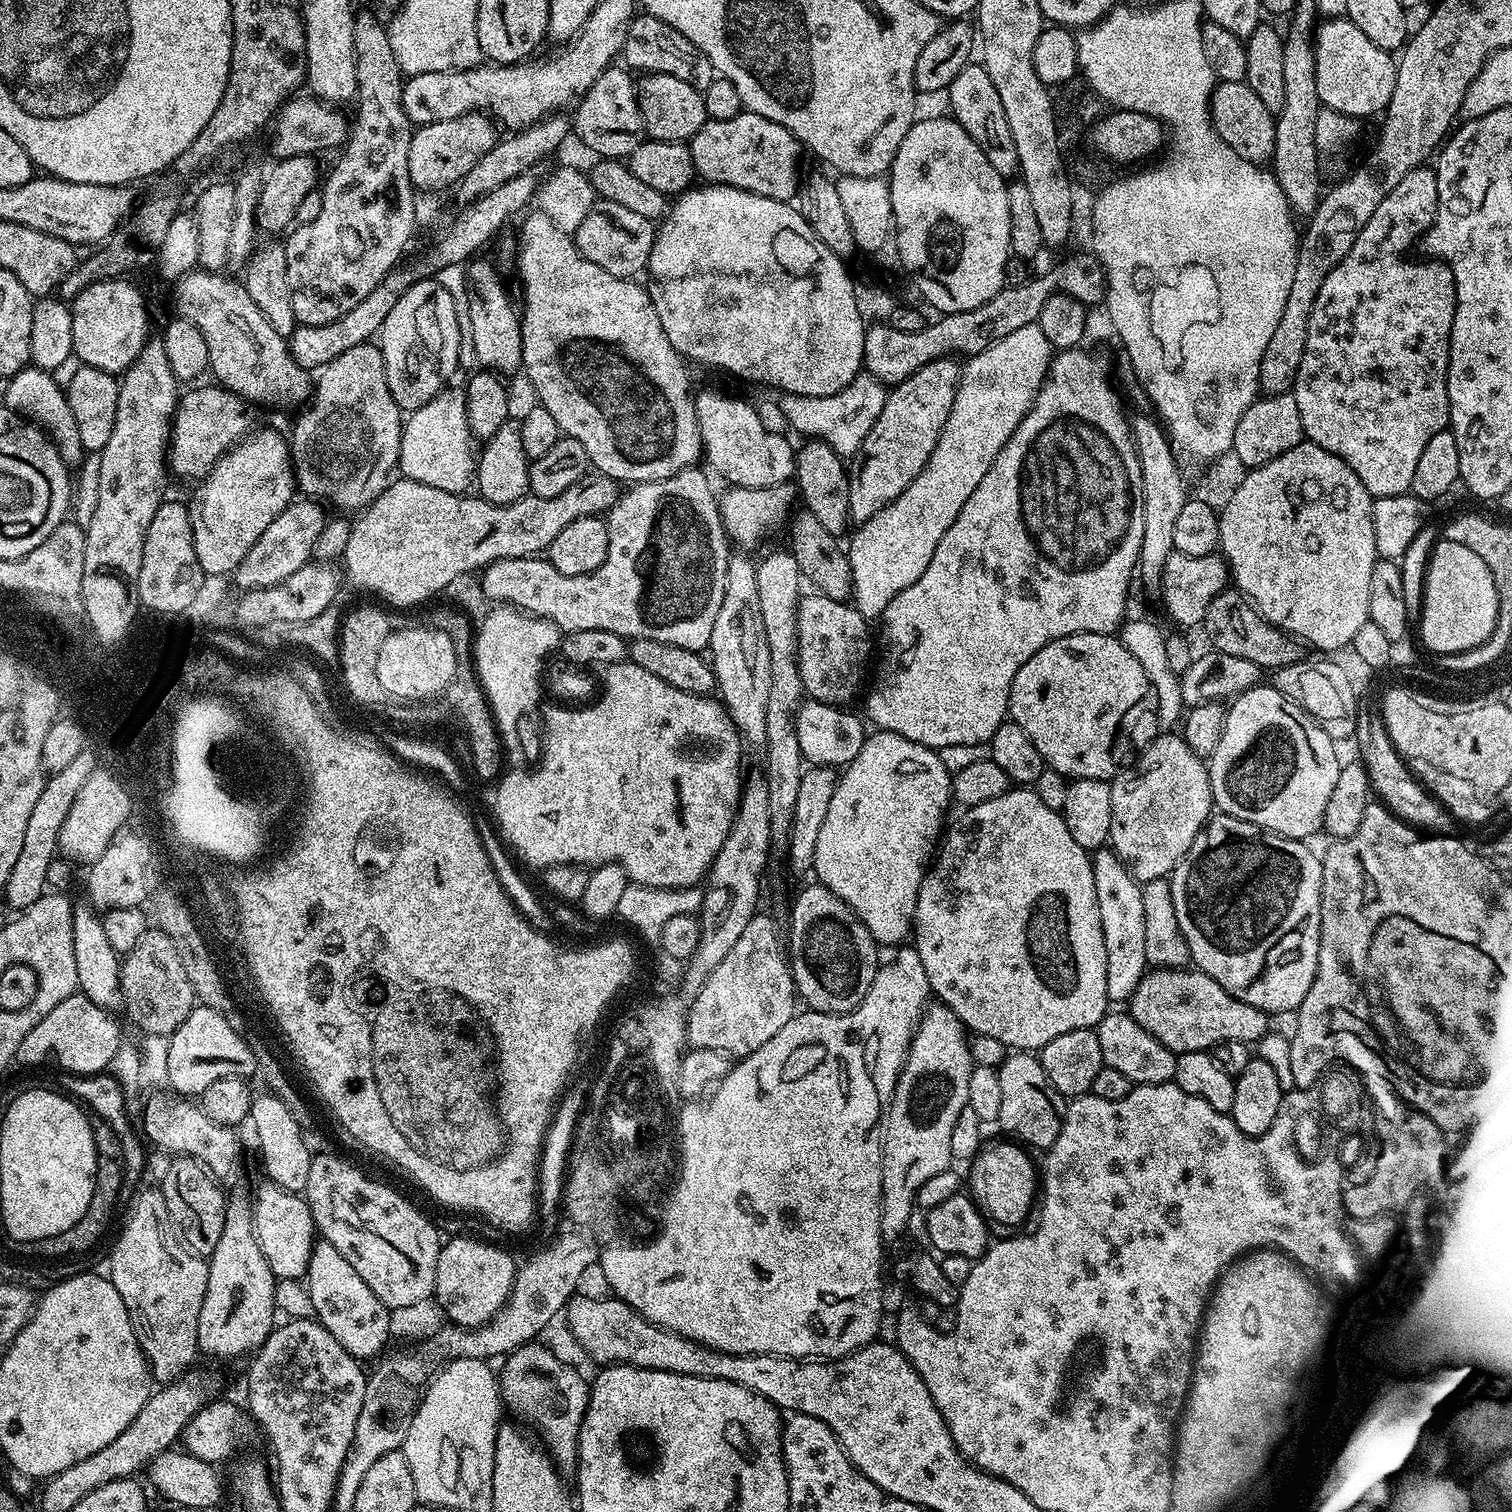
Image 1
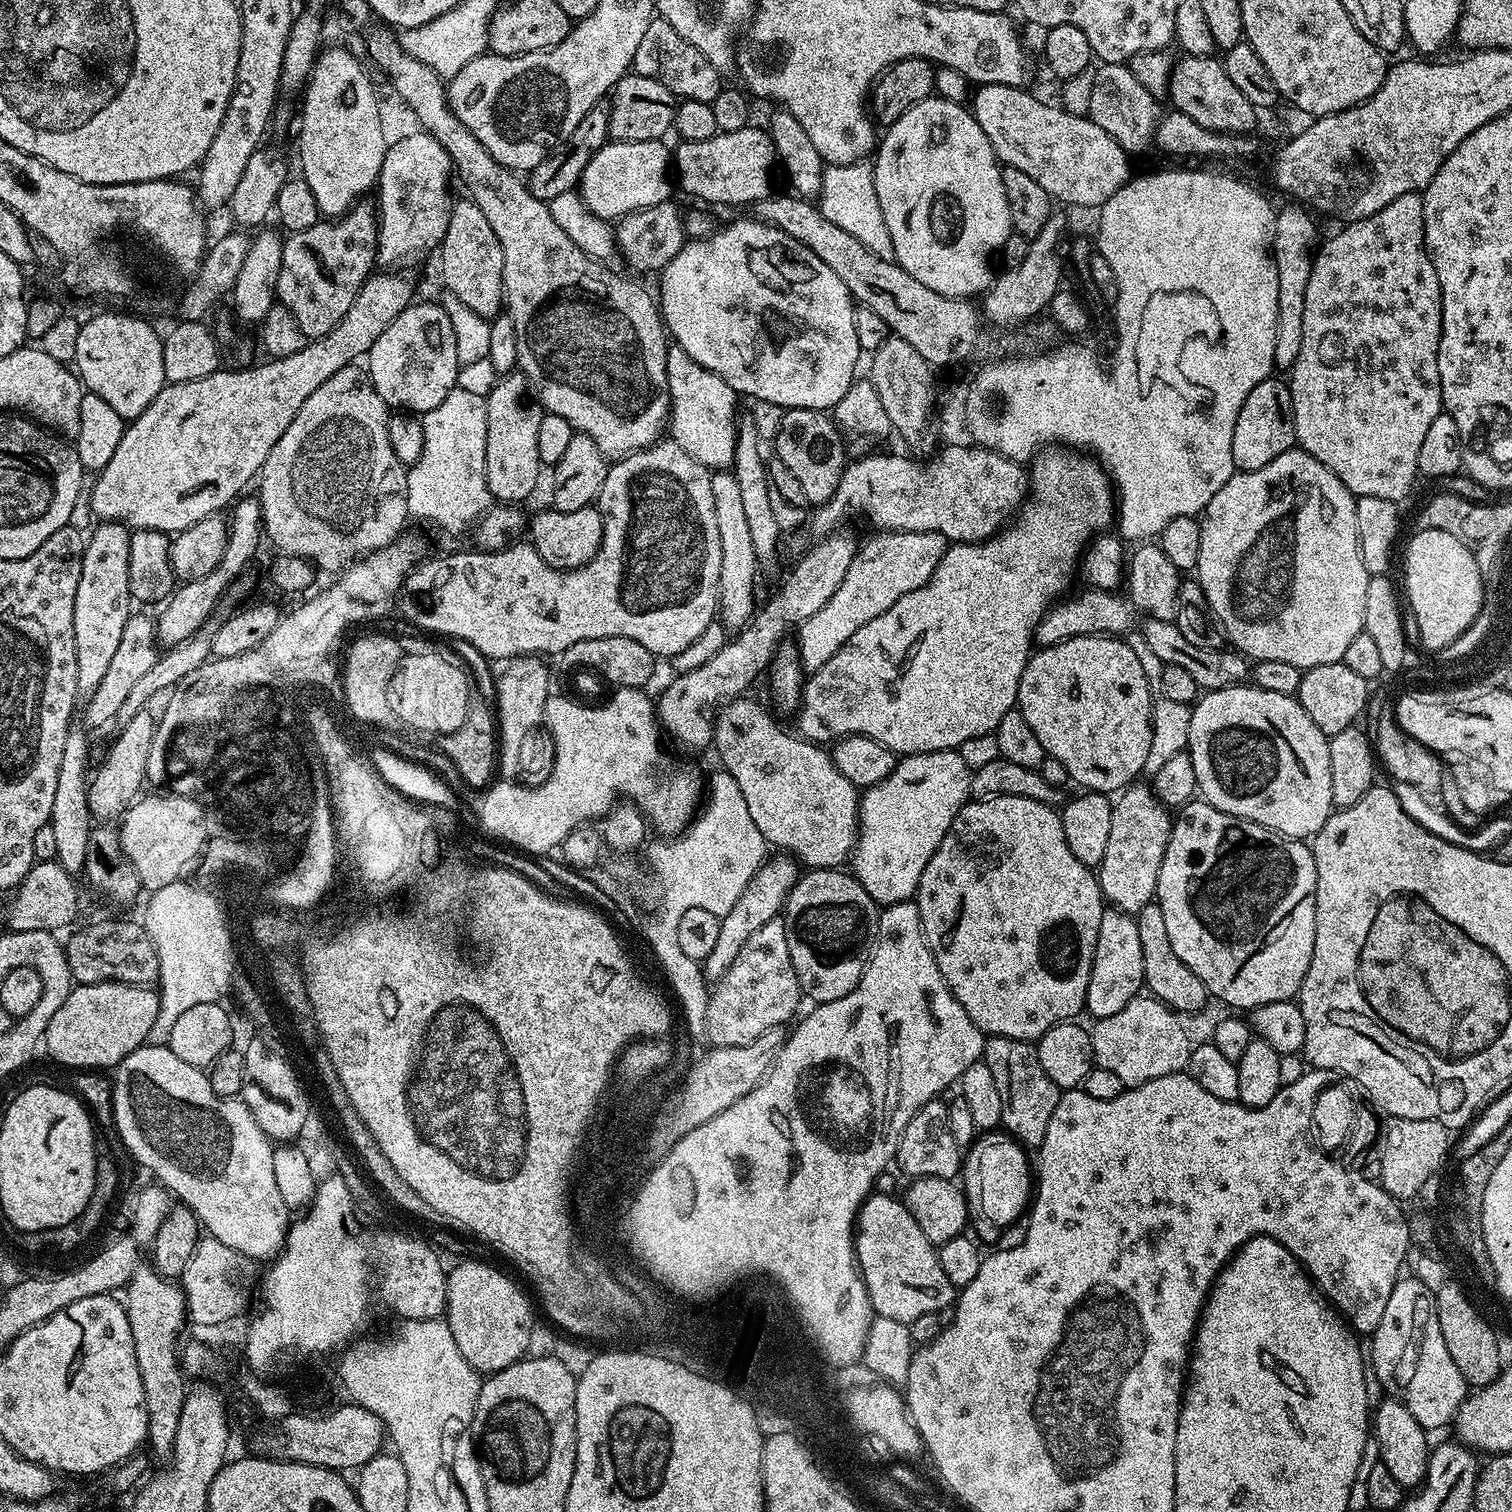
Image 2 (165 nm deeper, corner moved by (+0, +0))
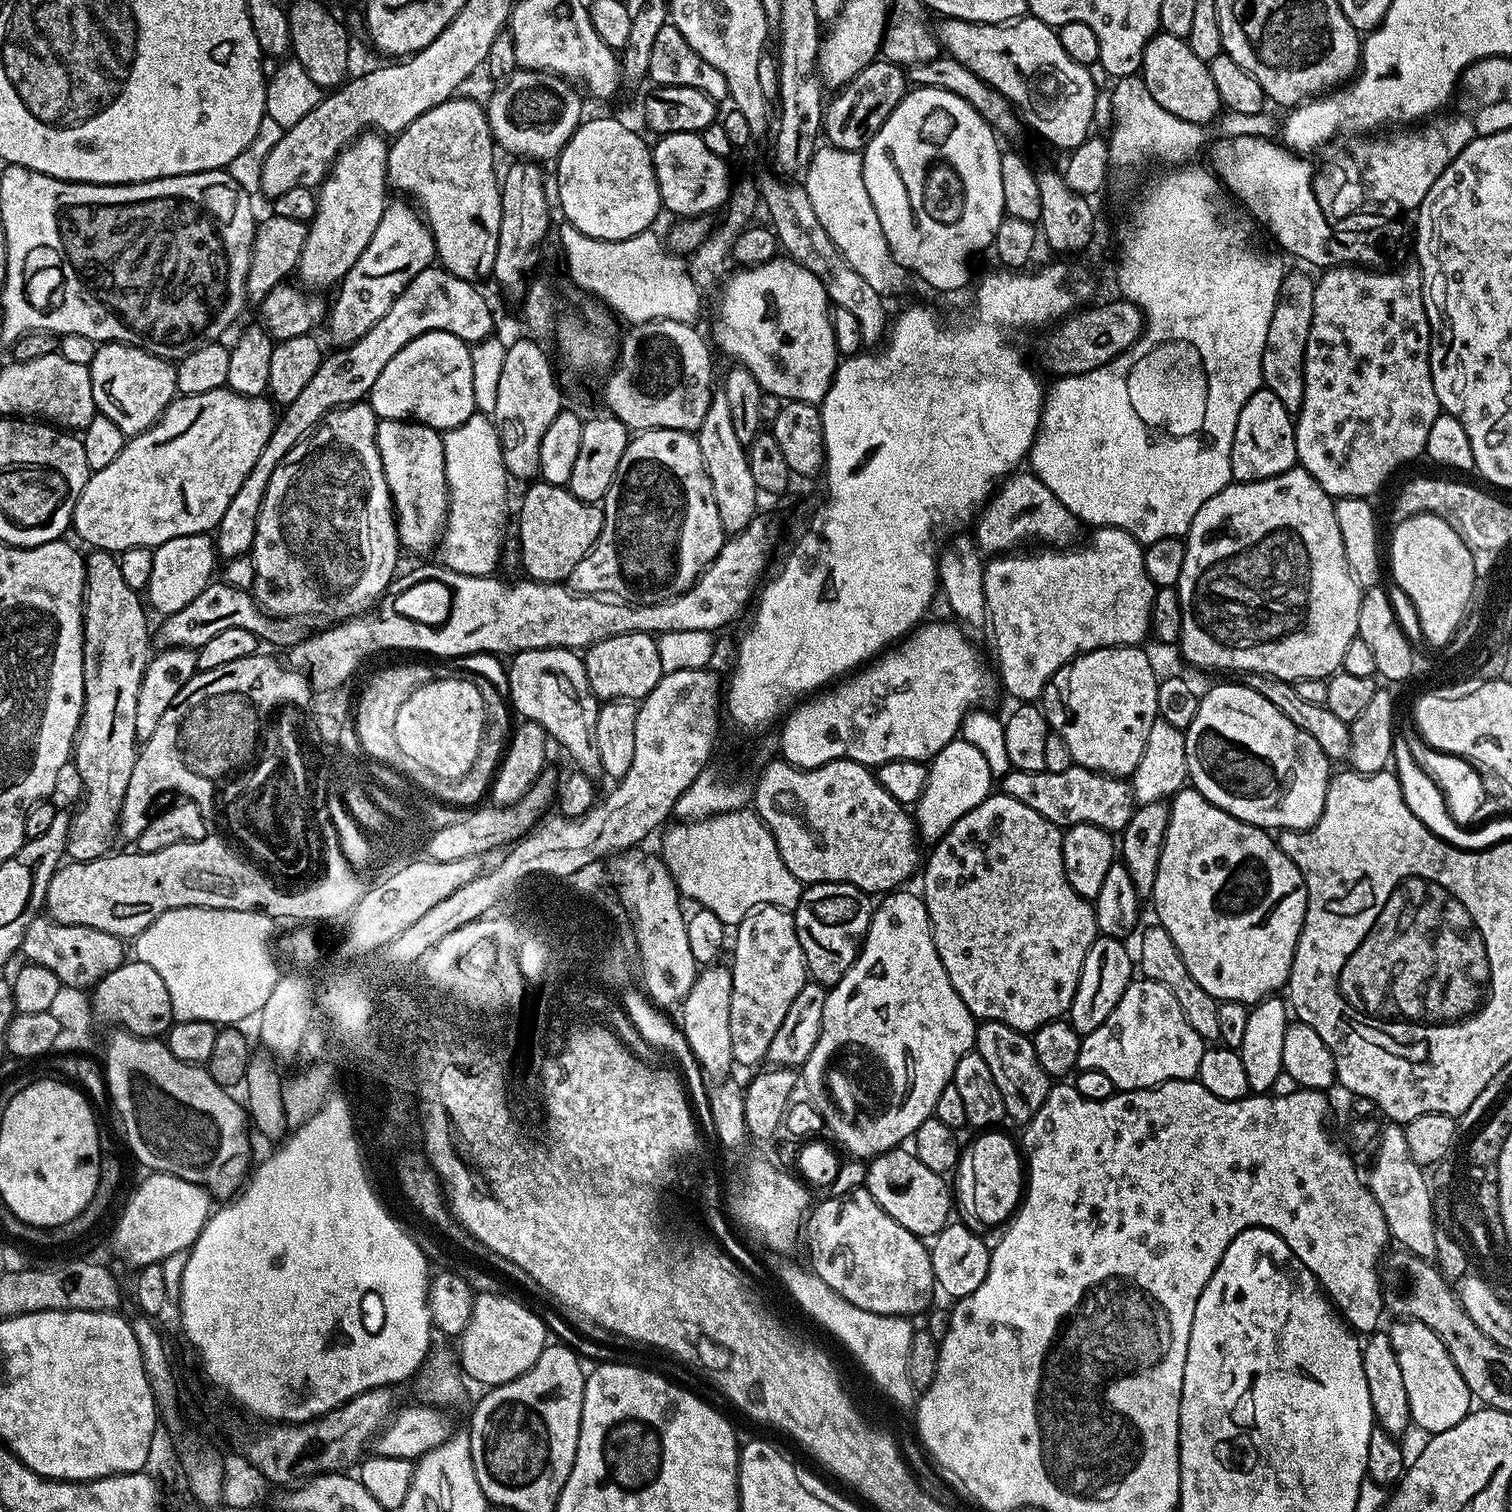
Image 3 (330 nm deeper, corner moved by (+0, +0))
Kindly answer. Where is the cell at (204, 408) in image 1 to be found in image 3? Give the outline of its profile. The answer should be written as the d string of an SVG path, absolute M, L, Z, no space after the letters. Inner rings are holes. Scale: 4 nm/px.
M227 386L218 390L206 390L206 394L177 395L176 399L169 404L167 410L145 432L140 432L137 436L125 439L122 454L118 454L118 458L114 458L114 462L110 462L110 466L105 466L103 470L98 470L89 475L86 486L74 506L74 514L70 525L71 531L73 533L76 531L89 544L87 546L89 549L103 550L113 554L119 554L131 548L151 548L155 550L162 542L170 542L170 538L211 533L220 524L222 514L226 514L226 506L230 506L230 498L234 498L234 493L242 487L246 474L250 474L254 462L258 462L266 442L270 442L272 428L277 422L274 412L272 416L272 408L274 409L274 404L271 399L264 396L243 396Z

